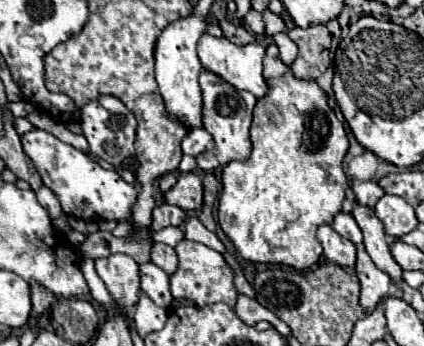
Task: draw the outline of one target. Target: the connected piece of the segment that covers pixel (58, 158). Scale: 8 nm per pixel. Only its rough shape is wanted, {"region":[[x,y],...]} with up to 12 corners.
{"region":[[33,129],[23,151],[63,213],[83,221],[131,221],[137,189],[121,167]]}

